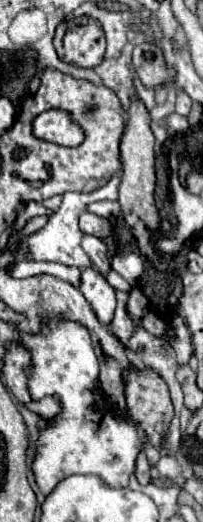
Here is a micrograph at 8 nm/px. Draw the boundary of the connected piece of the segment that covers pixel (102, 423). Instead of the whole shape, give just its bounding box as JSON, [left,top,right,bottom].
[20,321,146,495]

